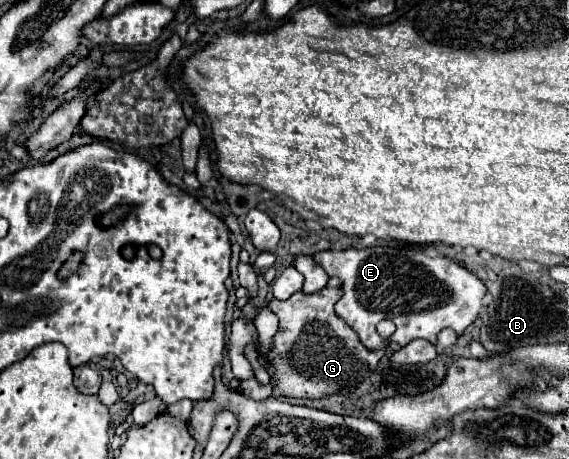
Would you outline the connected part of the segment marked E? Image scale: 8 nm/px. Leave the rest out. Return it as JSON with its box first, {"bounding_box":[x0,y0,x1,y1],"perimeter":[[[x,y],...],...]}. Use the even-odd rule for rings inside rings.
{"bounding_box":[315,246,487,348],"perimeter":[[[375,246],[375,248],[347,248],[347,250],[325,250],[325,252],[317,252],[315,254],[315,262],[329,274],[329,276],[337,276],[343,280],[343,298],[335,304],[335,312],[339,318],[343,318],[359,336],[359,340],[367,346],[367,348],[383,348],[385,342],[381,340],[381,336],[377,334],[377,322],[381,320],[393,320],[397,330],[391,336],[389,342],[397,342],[401,346],[409,344],[411,340],[423,338],[429,340],[431,344],[437,344],[437,336],[443,328],[451,328],[455,330],[457,338],[463,336],[465,328],[471,326],[479,312],[481,312],[481,300],[487,294],[485,284],[469,270],[465,270],[459,262],[447,258],[447,256],[427,256],[421,250],[409,250],[409,248],[383,248],[383,246]]]}

